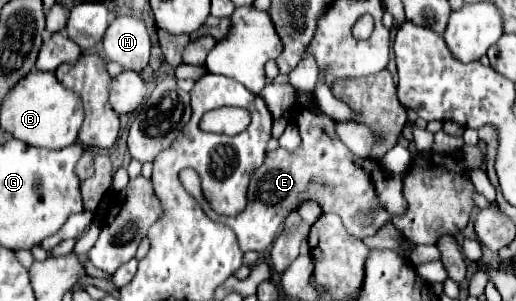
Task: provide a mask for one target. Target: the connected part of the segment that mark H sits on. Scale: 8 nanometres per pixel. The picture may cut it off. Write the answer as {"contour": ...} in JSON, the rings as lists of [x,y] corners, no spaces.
{"contour":[[[116,17],[102,39],[108,61],[120,63],[124,69],[142,71],[150,57],[150,37],[142,19]]]}

